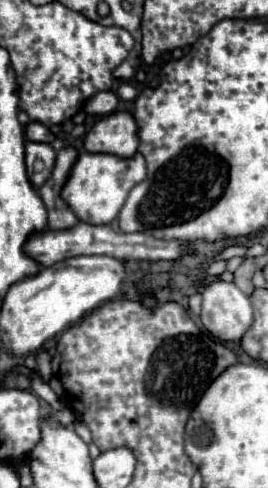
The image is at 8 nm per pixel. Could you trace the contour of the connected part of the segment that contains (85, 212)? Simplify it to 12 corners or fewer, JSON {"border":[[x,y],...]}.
{"border":[[79,153],[63,199],[111,223],[147,175],[141,153]]}

